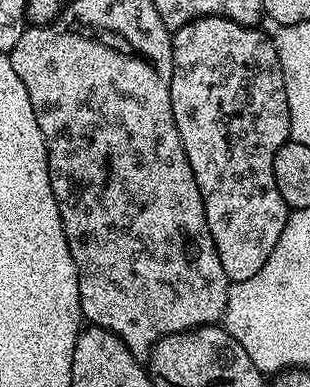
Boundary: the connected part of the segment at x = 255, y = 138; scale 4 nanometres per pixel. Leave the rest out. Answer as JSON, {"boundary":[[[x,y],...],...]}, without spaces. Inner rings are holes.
{"boundary":[[[203,16],[197,20],[191,20],[186,26],[175,29],[172,32],[172,77],[170,78],[170,102],[174,110],[174,122],[178,126],[178,134],[182,138],[182,146],[186,150],[186,158],[190,162],[190,170],[194,170],[194,178],[198,182],[198,190],[202,194],[206,222],[210,226],[210,234],[214,238],[214,246],[218,250],[218,258],[222,262],[222,270],[226,270],[229,281],[235,282],[254,278],[262,266],[266,266],[266,258],[278,246],[278,238],[282,238],[282,230],[288,221],[290,211],[288,204],[282,198],[282,194],[276,185],[274,178],[274,158],[276,152],[284,144],[289,143],[290,114],[288,109],[290,101],[288,91],[284,85],[284,71],[278,62],[278,50],[275,39],[268,36],[256,26],[239,24],[233,20],[227,20],[221,16]]]}

